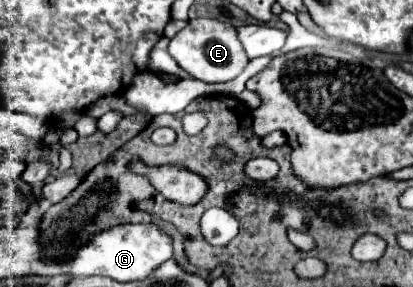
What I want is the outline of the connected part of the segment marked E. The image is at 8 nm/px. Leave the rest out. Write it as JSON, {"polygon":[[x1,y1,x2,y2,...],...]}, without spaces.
{"polygon":[[215,18,189,20,187,26,181,32,177,32,177,36,171,40,169,52,183,70,187,70,193,78,207,84,229,82,237,78,249,64,249,56,245,54,237,28,231,26,229,22,221,22]]}

